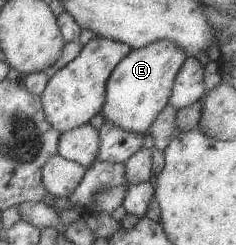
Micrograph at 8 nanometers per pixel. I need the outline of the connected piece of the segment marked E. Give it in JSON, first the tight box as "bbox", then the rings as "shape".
{"bbox":[101,40,187,133],"shape":[[[156,40],[152,41],[152,43],[147,43],[144,47],[131,49],[115,65],[114,71],[107,80],[105,103],[101,109],[104,121],[108,120],[110,123],[134,133],[146,133],[148,126],[154,121],[156,115],[168,104],[174,78],[186,58],[187,53],[179,45],[173,44],[173,41],[170,40]]]}

